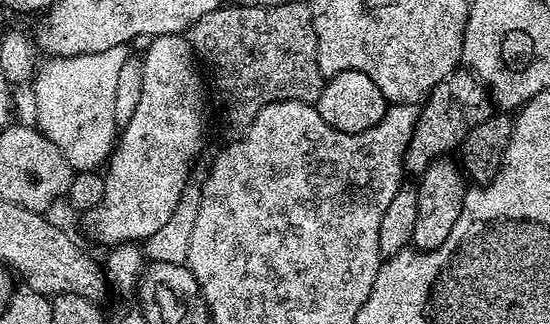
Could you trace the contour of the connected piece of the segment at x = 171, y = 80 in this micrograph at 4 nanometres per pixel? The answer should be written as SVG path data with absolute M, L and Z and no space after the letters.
M176 33L153 38L147 45L150 46L146 54L140 57L144 91L140 91L140 104L126 124L130 128L130 193L110 193L110 197L104 197L98 206L85 214L91 235L103 241L106 247L142 243L172 218L190 176L191 164L204 148L206 93L202 90L202 77L198 74L193 45L185 36Z

